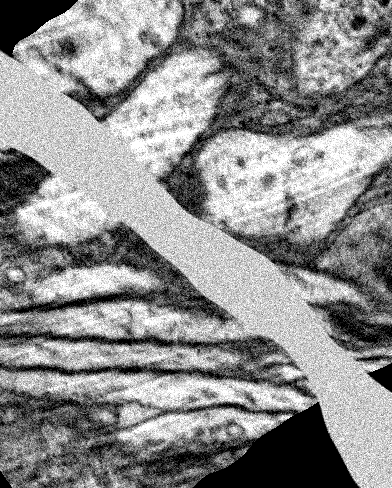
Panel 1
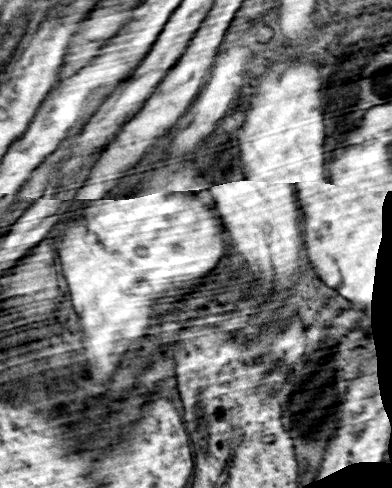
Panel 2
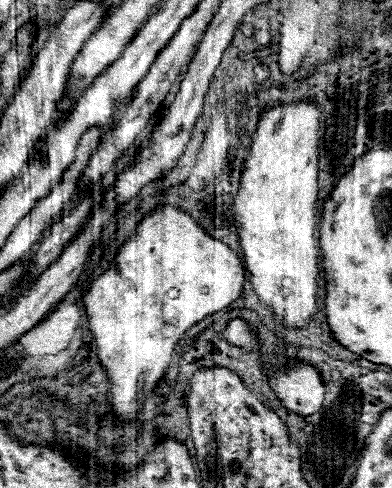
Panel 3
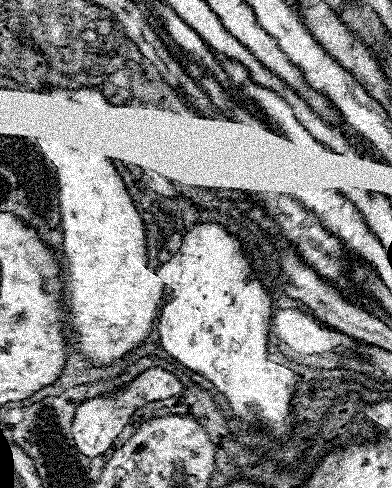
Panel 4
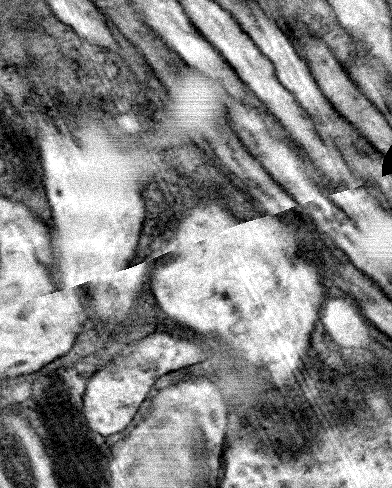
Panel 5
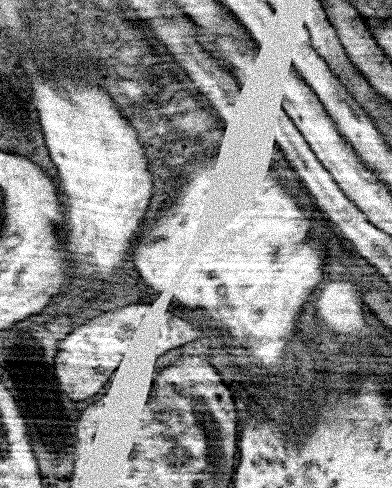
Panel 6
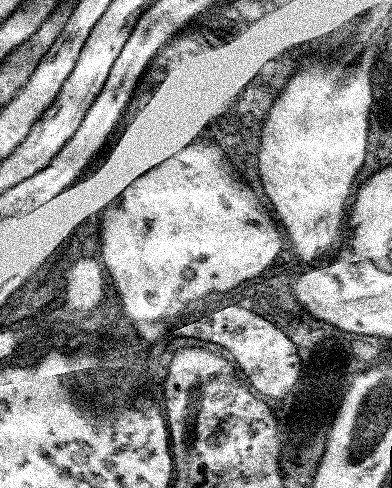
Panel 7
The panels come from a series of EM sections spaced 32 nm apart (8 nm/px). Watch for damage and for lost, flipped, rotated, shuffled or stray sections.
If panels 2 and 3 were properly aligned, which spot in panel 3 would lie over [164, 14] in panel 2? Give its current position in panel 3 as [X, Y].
[151, 53]

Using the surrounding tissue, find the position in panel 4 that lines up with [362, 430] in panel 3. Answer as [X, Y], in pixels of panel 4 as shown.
[42, 475]

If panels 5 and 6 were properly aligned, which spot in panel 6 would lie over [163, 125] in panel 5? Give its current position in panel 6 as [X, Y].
[169, 91]

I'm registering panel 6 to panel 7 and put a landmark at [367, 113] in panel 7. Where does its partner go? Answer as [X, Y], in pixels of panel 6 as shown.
[39, 112]

